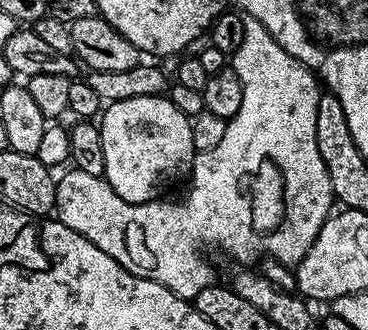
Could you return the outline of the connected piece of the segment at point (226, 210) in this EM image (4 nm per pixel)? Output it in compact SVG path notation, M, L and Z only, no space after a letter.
M246 16L244 18L245 26L243 27L243 43L237 51L232 53L231 67L235 71L235 75L239 75L239 79L243 83L243 104L240 105L239 111L227 120L227 132L223 134L223 139L215 147L211 147L211 151L203 151L197 153L193 158L193 168L191 170L191 182L193 186L189 189L185 201L165 201L166 199L158 199L156 201L148 201L142 205L135 203L127 203L127 199L123 199L117 194L109 182L104 177L96 177L95 175L87 175L87 171L79 171L70 168L69 173L60 174L57 181L57 203L55 206L56 220L62 221L67 227L71 227L71 231L75 231L79 235L83 235L87 239L91 239L91 243L95 243L95 247L99 247L99 251L107 251L107 255L111 255L111 259L115 259L115 263L119 263L127 271L131 271L131 275L142 277L143 279L151 279L155 283L159 283L163 287L167 287L175 295L186 299L192 299L199 295L199 291L203 291L203 287L214 284L213 269L209 266L209 261L205 258L205 252L208 249L222 249L229 257L241 261L237 263L251 263L256 257L273 258L283 265L296 267L307 251L316 241L316 237L320 233L325 220L329 217L331 210L335 205L333 196L333 188L331 187L331 179L327 175L327 167L323 167L323 159L319 155L319 147L315 143L315 115L319 107L319 99L322 90L319 88L317 74L313 73L303 63L299 63L299 59L295 59L291 55L287 55L287 51L283 51L283 47L279 47L279 43L275 43L275 39L267 31L267 27L263 27L263 23L259 23L254 17Z

